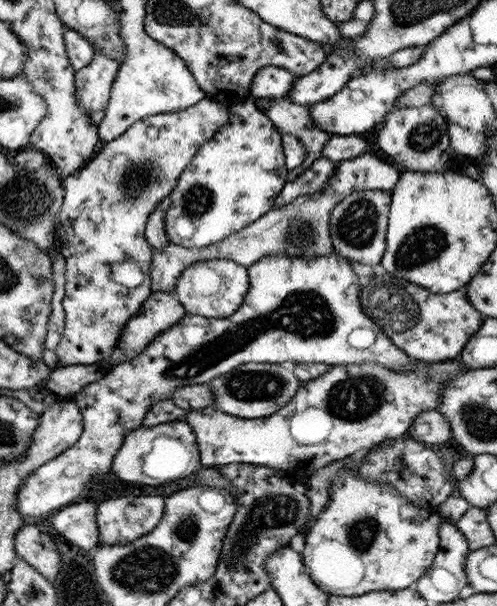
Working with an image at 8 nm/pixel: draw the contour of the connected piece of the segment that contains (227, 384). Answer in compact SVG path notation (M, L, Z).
M245 363L212 379L207 385L213 398L211 407L227 415L255 419L267 417L281 409L297 393L300 381L287 364Z

